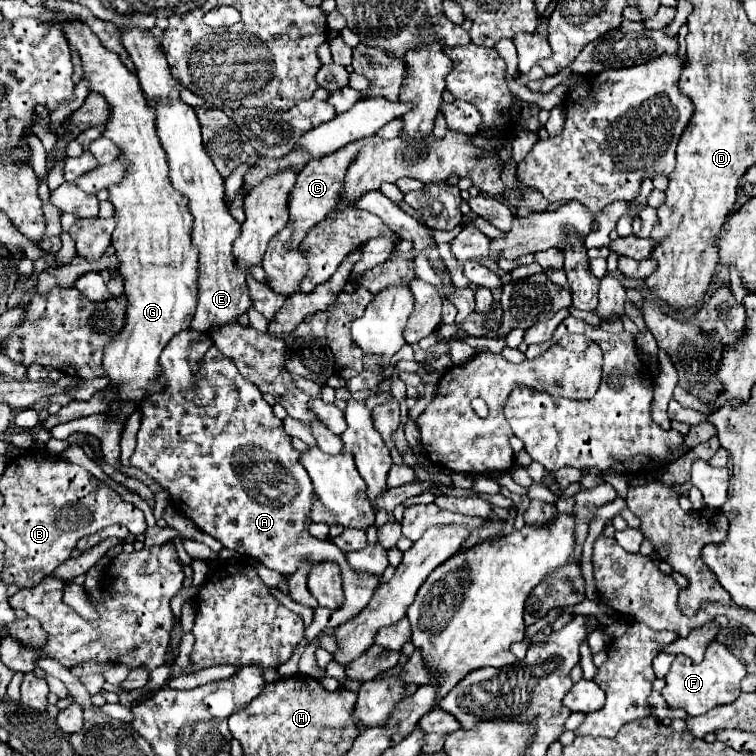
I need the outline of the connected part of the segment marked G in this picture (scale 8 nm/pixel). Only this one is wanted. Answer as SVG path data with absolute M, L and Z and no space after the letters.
M51 9L51 17L37 17L41 23L49 23L59 27L61 23L67 23L63 29L69 47L79 55L81 67L83 67L83 79L89 81L89 93L101 95L109 105L109 119L105 123L103 137L111 139L121 155L119 161L127 165L127 173L123 179L115 185L109 185L109 201L115 207L115 221L117 227L113 231L113 249L119 259L117 273L123 279L123 295L127 299L127 319L125 327L119 331L119 335L105 347L105 359L103 369L109 377L109 389L115 389L115 399L111 401L107 415L117 417L121 413L121 407L129 401L137 409L145 395L153 395L157 391L163 391L163 383L159 383L161 367L159 367L159 355L167 347L167 343L181 331L189 329L193 319L193 307L197 305L197 249L191 243L191 231L193 231L193 215L189 211L189 203L185 201L185 195L181 195L169 179L169 161L165 155L165 149L161 147L161 141L157 137L155 127L155 111L153 105L145 99L145 93L139 85L139 79L133 71L129 71L117 53L105 49L99 41L99 37L85 25L85 21L79 15L65 15L57 9Z

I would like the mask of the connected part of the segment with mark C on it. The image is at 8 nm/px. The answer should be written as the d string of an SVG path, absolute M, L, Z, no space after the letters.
M373 135L371 139L363 139L357 143L349 143L345 147L341 147L341 151L335 151L333 155L325 155L325 159L311 159L297 177L297 183L293 187L293 191L287 197L287 211L289 211L289 221L293 223L293 233L291 233L291 243L289 247L295 249L305 237L307 233L319 223L323 221L323 217L335 209L337 199L339 199L339 191L341 191L341 183L343 183L343 175L349 169L353 157L367 145L367 143L381 143L381 137Z

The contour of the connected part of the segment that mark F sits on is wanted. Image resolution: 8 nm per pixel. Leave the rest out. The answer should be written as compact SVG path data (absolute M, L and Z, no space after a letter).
M713 641L707 647L701 663L695 663L683 655L675 657L675 661L673 661L673 665L665 677L667 685L663 687L663 697L665 697L667 705L673 709L681 707L689 715L703 715L717 705L733 703L733 699L737 699L741 693L739 683L745 675L747 675L745 665L737 657L733 657L725 645Z

